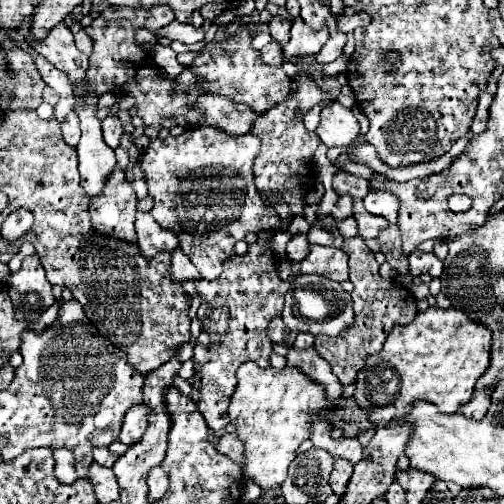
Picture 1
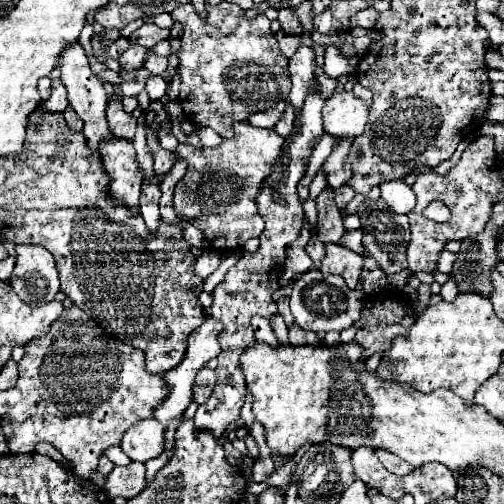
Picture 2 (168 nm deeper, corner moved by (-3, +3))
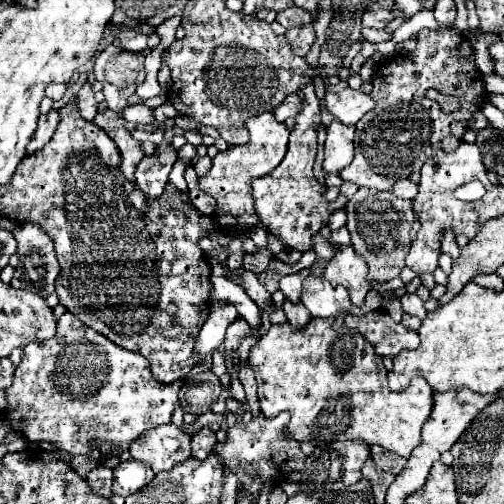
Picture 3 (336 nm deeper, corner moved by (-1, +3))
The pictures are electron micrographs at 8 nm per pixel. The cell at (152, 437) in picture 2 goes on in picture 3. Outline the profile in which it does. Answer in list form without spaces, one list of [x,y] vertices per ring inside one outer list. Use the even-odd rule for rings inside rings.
[[[168,423],[142,433],[128,451],[132,459],[148,463],[154,473],[160,473],[190,457],[190,437],[180,427]]]

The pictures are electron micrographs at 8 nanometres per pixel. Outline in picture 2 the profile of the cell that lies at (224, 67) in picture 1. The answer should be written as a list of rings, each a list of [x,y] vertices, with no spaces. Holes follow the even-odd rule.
[[[228,1],[206,5],[206,19],[200,19],[192,3],[176,7],[170,15],[184,25],[182,51],[178,55],[178,101],[190,123],[212,127],[220,133],[220,127],[228,129],[234,121],[246,121],[248,115],[266,111],[274,103],[288,99],[288,59],[280,53],[266,15],[246,19],[244,11]],[[196,29],[202,29],[200,37],[196,37]]]

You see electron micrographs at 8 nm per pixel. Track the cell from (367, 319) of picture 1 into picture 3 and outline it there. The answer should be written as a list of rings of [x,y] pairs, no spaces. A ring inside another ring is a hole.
[[[382,311],[366,313],[360,319],[354,319],[354,325],[372,343],[378,355],[394,357],[402,349],[416,349],[420,343],[416,331],[408,327],[396,327],[388,313]]]

